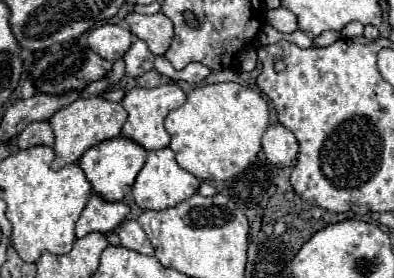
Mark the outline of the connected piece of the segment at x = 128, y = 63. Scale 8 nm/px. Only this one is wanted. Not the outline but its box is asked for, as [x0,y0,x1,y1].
[123,39,155,77]

